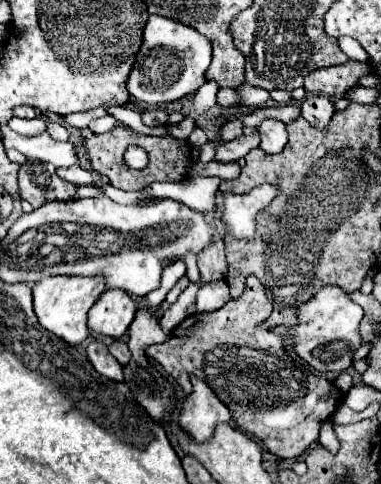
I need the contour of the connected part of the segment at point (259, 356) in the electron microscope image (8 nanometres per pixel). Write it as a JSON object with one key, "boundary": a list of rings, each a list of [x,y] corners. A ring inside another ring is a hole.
{"boundary":[[[249,275],[247,287],[241,297],[229,299],[221,309],[213,313],[197,313],[185,317],[171,331],[165,343],[151,345],[145,353],[147,357],[155,359],[185,389],[185,393],[191,391],[189,375],[197,375],[199,379],[203,379],[215,391],[215,395],[229,407],[237,427],[255,435],[279,459],[289,461],[301,457],[319,439],[321,423],[335,413],[337,405],[343,399],[343,393],[327,377],[321,377],[313,373],[307,365],[293,361],[285,353],[281,337],[275,337],[271,331],[263,331],[257,327],[271,315],[271,311],[273,305],[265,295],[263,285],[257,281],[257,277]]]}

